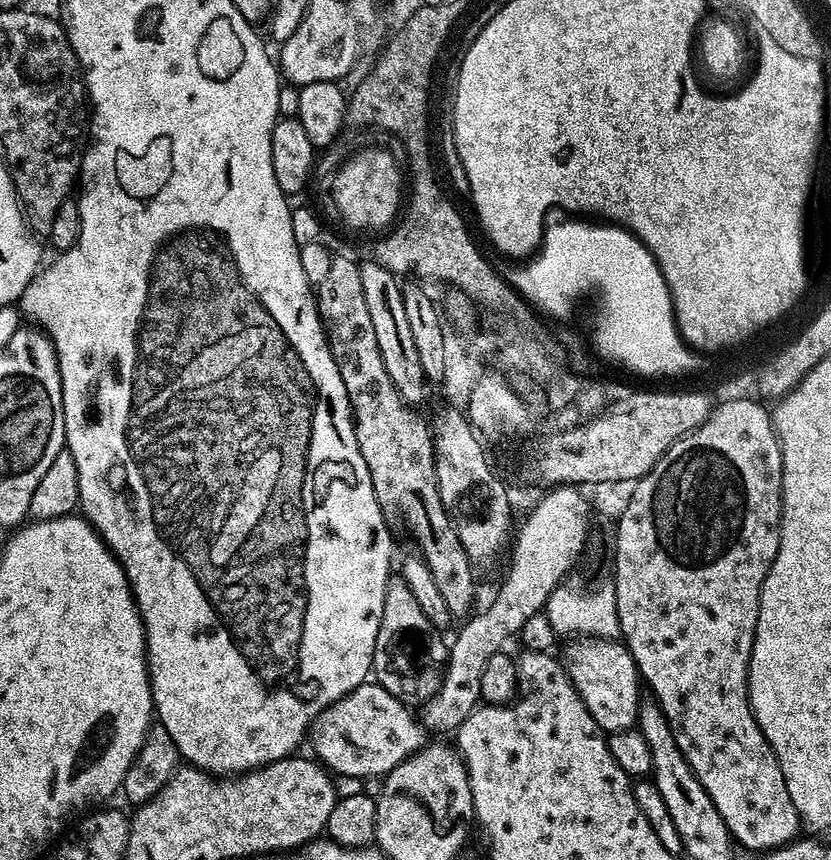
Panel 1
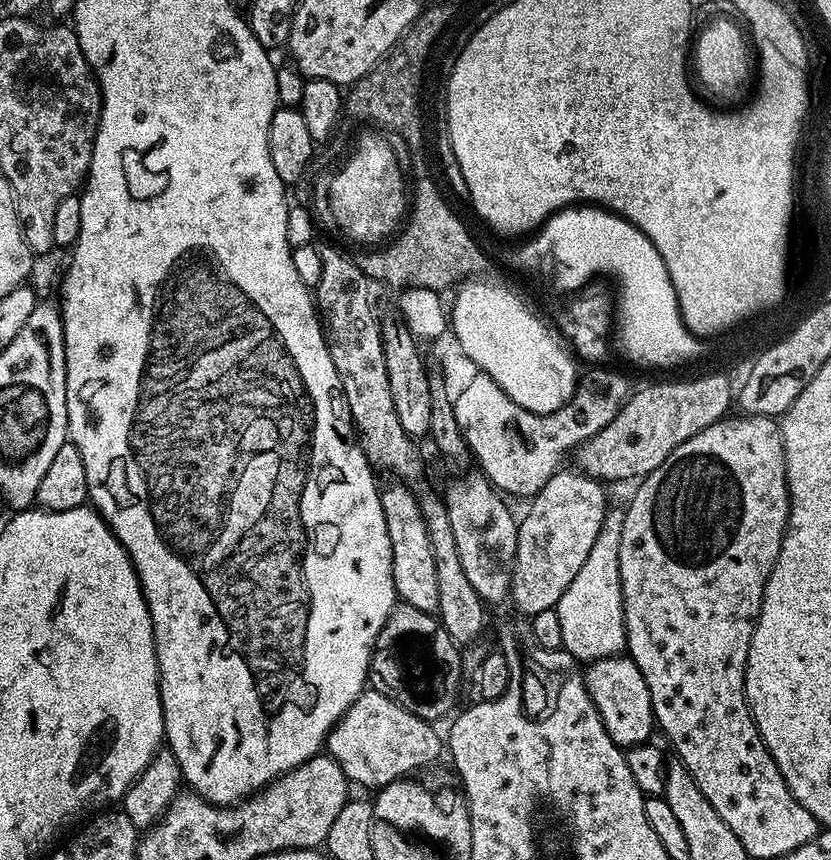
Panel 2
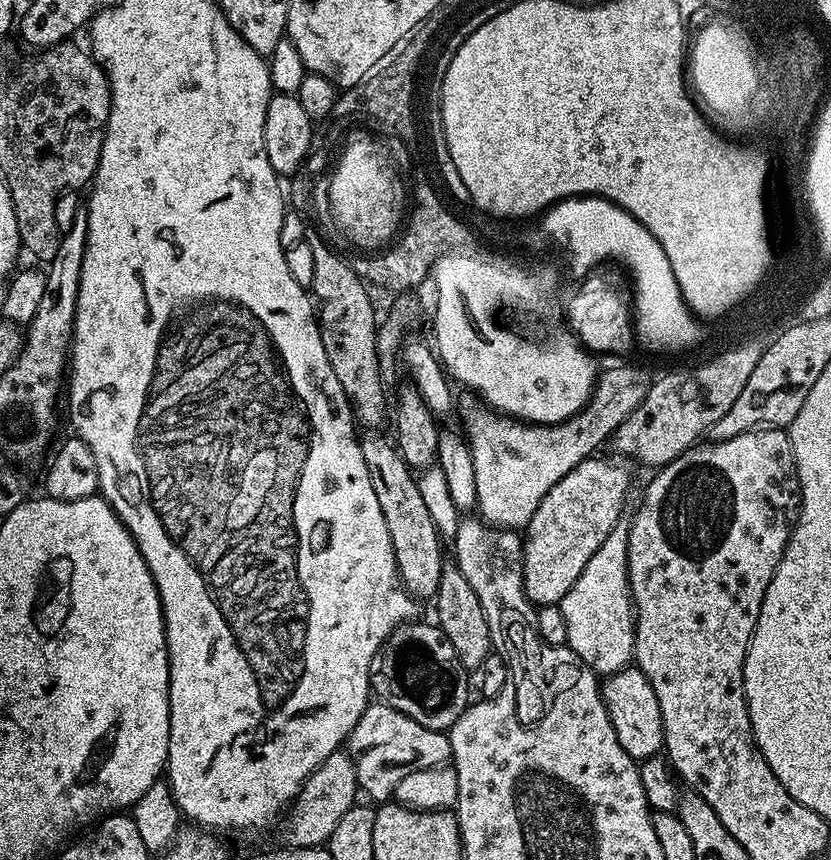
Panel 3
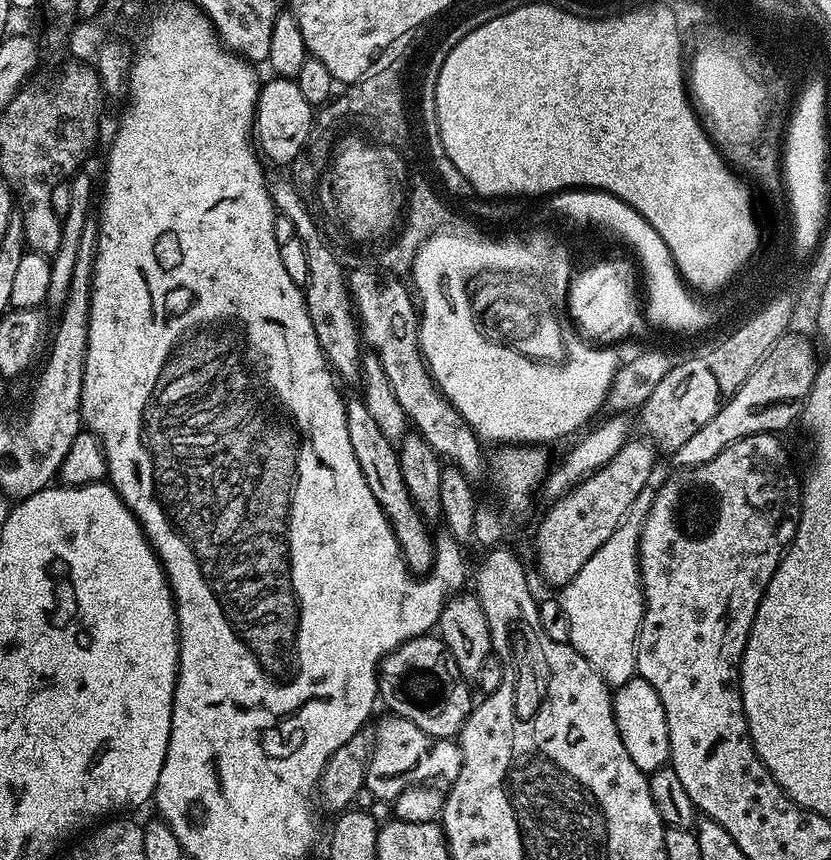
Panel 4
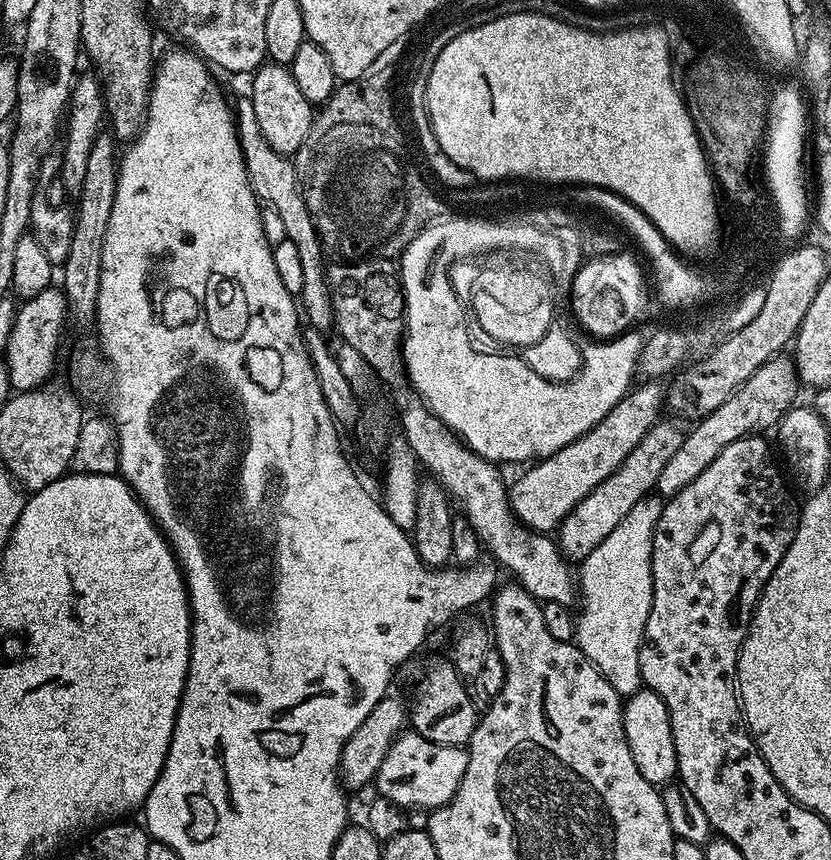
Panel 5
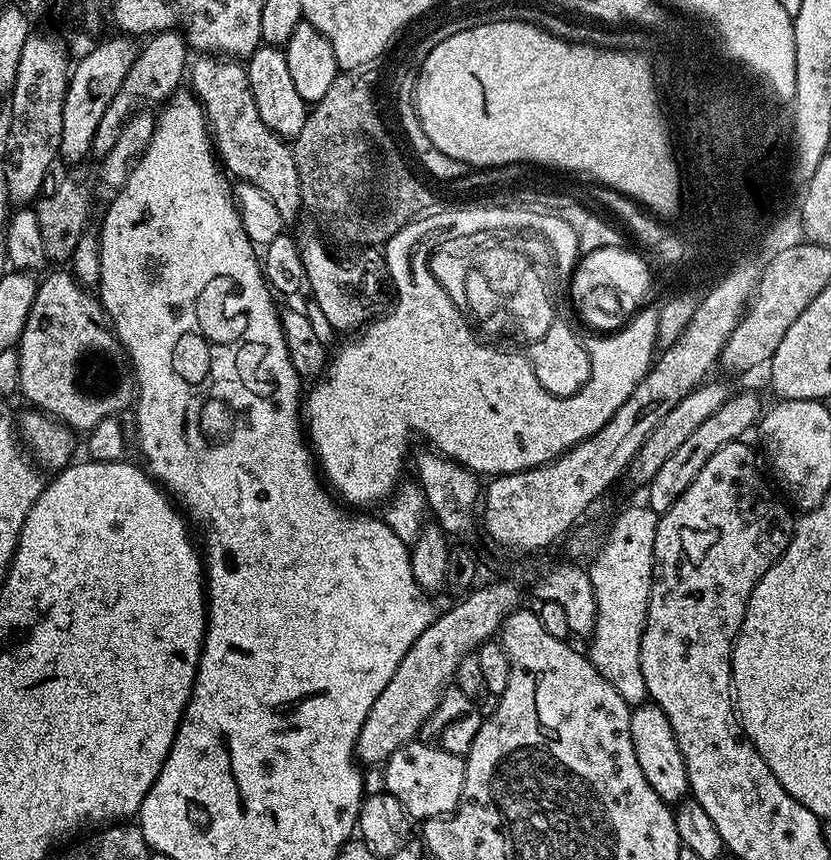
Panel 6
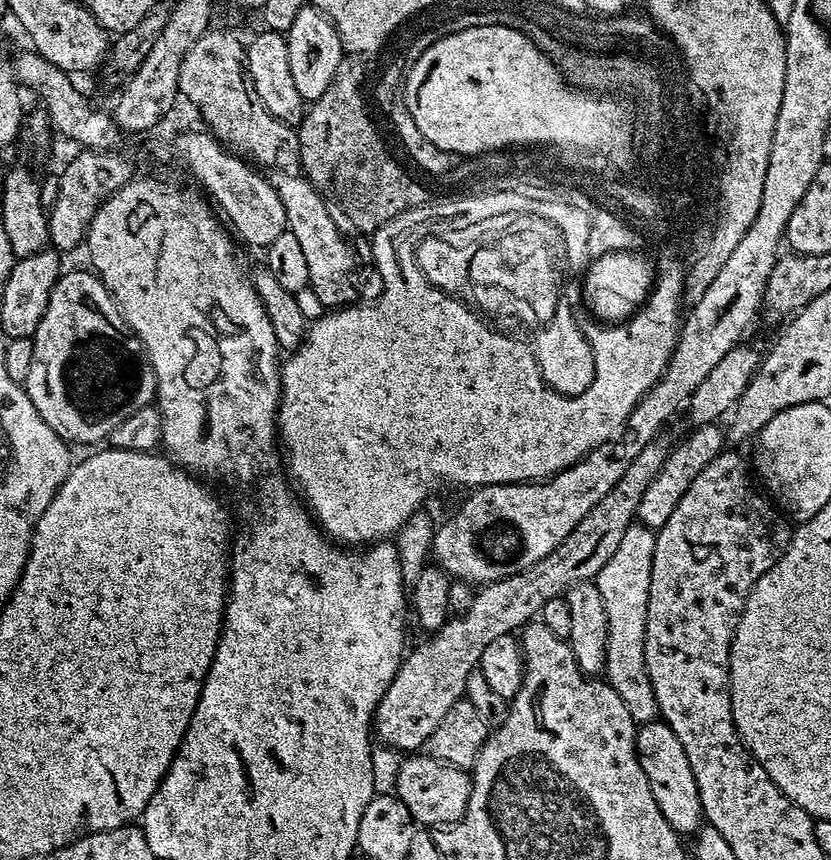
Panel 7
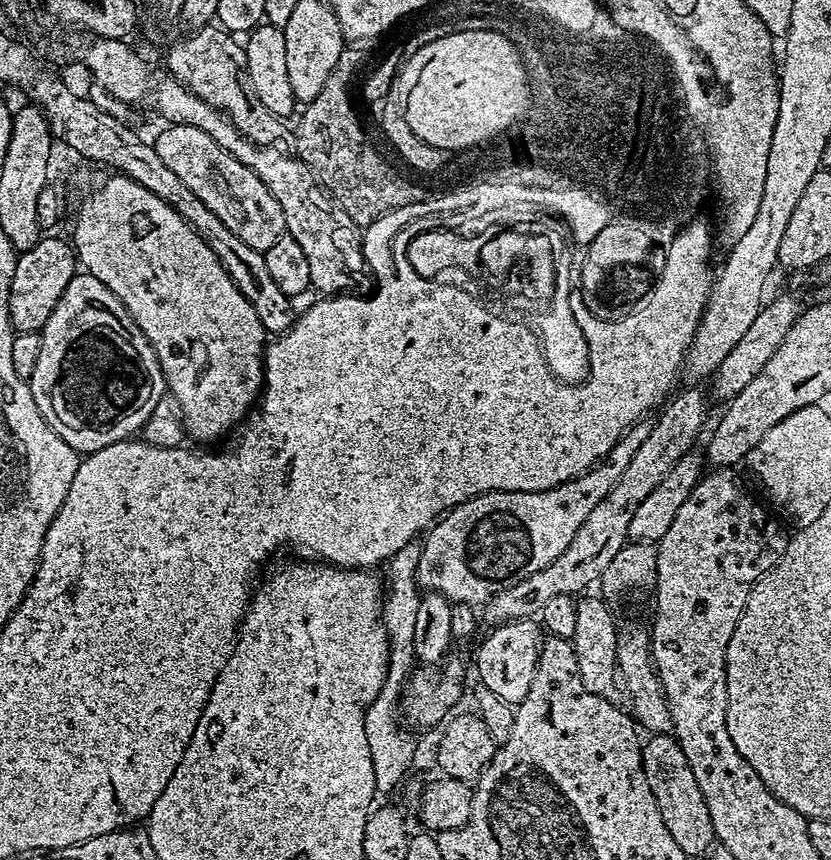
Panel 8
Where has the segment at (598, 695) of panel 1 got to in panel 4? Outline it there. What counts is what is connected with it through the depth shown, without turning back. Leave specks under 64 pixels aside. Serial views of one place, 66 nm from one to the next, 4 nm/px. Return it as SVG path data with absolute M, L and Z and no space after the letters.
M633 678L612 692L612 709L622 746L626 746L626 754L630 754L634 766L645 774L665 767L670 760L670 730L666 726L666 710L662 710L658 690L654 690L650 682Z

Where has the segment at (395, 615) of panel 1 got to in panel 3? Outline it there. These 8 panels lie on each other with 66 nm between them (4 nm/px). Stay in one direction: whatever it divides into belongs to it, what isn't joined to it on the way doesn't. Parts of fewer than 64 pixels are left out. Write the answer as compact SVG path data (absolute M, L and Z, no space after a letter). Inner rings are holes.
M409 622L401 624L390 633L384 645L377 650L370 662L368 683L371 691L376 692L383 703L394 710L406 714L406 718L414 718L418 726L426 726L435 732L447 733L449 728L458 722L461 714L468 709L470 697L470 676L462 666L462 662L454 654L454 645L450 638L435 623L420 624ZM433 660L436 664L445 664L452 668L452 693L449 696L432 696L436 684L431 680Z

